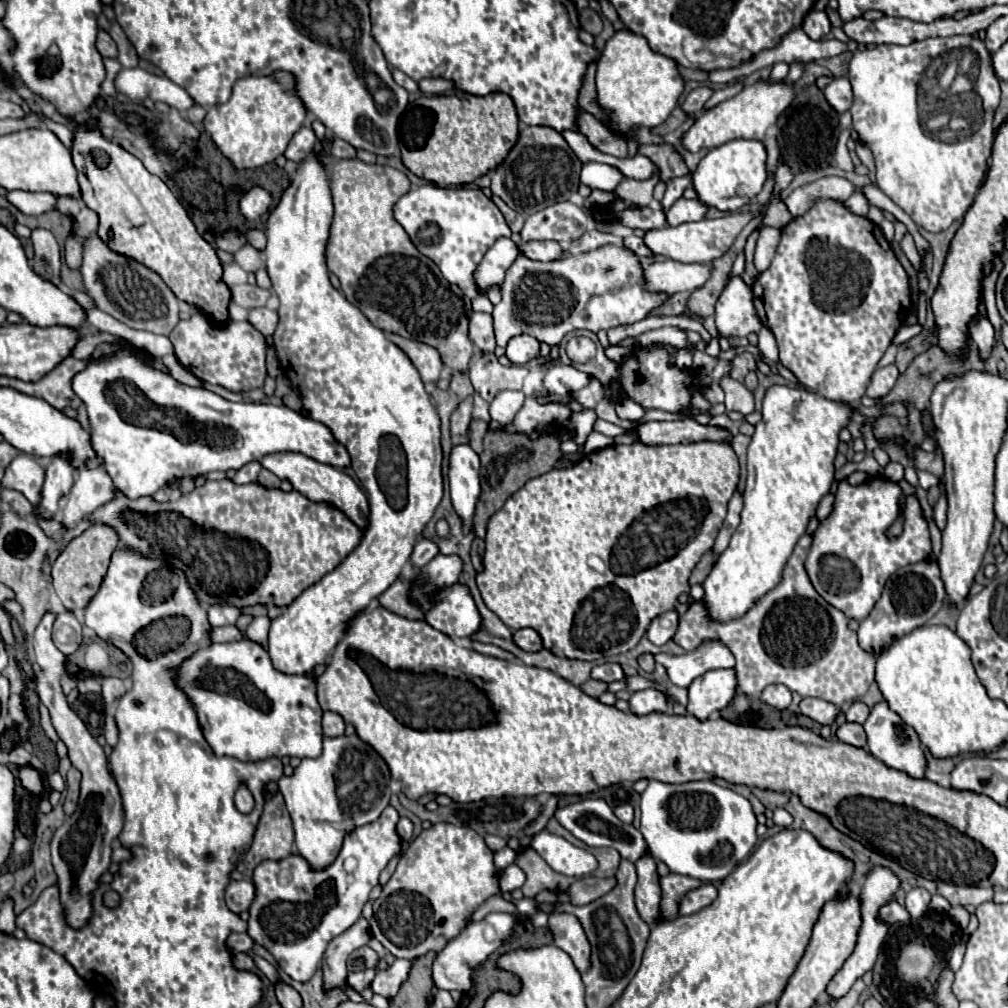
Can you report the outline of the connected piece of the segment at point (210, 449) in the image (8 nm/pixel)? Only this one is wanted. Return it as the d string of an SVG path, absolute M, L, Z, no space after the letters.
M125 341L123 345L125 349L115 353L111 359L103 363L89 363L87 369L73 379L73 391L87 405L91 421L91 445L103 459L113 485L125 497L151 497L171 479L199 477L217 469L241 469L251 461L259 461L263 455L279 451L297 451L337 469L351 465L347 449L335 441L327 425L313 421L311 417L305 417L285 405L277 407L271 403L231 403L203 387L185 387L171 375L141 363L133 355L133 347Z

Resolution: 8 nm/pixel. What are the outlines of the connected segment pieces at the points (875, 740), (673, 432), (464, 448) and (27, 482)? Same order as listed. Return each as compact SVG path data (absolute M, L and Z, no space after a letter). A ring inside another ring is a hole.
M885 701L877 703L871 709L869 719L865 721L865 733L867 733L867 745L873 757L877 757L879 761L883 761L887 767L891 769L899 769L905 771L907 775L915 777L915 779L925 779L925 771L927 771L927 759L925 759L925 747L919 739L919 735L915 733L913 727L905 725L901 721L901 717L889 709L889 705Z
M693 419L669 421L669 423L639 423L631 429L639 443L643 445L669 445L669 443L693 443L693 441L729 441L731 435L725 429L705 427Z
M455 445L449 459L451 503L463 523L463 533L471 533L475 507L481 495L479 457L469 445Z
M17 455L7 467L1 485L21 491L33 505L37 505L43 487L43 473L45 467L41 467L35 459L27 455Z

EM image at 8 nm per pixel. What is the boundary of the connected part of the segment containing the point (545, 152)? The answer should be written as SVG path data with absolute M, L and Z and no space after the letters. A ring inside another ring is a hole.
M523 127L519 141L507 159L495 171L491 171L491 191L513 211L531 215L539 209L547 209L547 205L569 201L579 187L581 165L583 163L557 131L549 127Z

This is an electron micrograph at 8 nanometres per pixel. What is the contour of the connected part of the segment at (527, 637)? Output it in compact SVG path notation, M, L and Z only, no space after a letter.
M519 629L519 631L515 631L513 641L525 651L541 651L543 649L543 641L541 641L541 637L539 637L539 633L535 629Z

